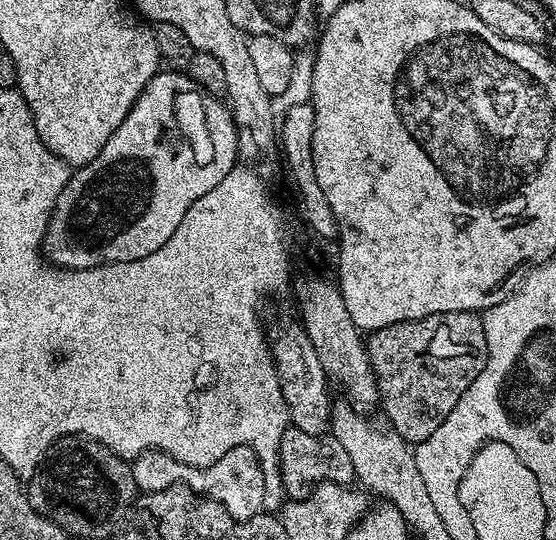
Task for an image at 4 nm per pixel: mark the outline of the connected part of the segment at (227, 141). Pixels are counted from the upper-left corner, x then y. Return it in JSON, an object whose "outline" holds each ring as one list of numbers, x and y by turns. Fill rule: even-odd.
{"outline":[[161,70,148,82,138,101,134,101,130,113,126,113,126,121,122,121,110,141,102,145,102,153,69,174,68,183,56,198,56,207,48,219,43,258,53,267,81,271,150,257,154,249,162,249,162,245,174,237,174,229,182,225,186,209,190,209,198,197,206,197,237,163,236,123,229,104,201,89,188,74]]}

